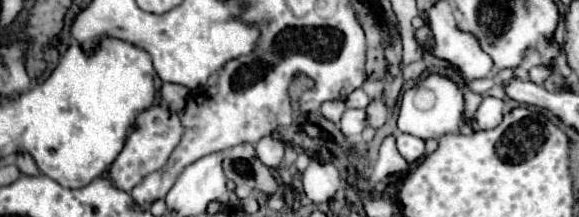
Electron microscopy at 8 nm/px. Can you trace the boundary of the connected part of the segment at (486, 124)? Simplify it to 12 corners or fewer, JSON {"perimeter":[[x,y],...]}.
{"perimeter":[[483,98],[475,112],[481,130],[491,130],[503,120],[503,102]]}

